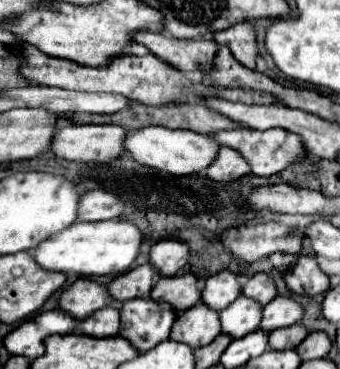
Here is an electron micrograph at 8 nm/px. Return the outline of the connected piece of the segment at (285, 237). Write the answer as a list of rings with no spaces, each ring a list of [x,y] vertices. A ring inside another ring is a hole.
[[[265,213],[265,215],[257,215],[253,221],[247,221],[243,227],[233,227],[233,229],[227,229],[223,231],[221,235],[221,243],[223,247],[235,255],[237,259],[243,259],[247,263],[253,263],[253,261],[259,261],[271,253],[289,253],[289,255],[297,255],[303,247],[303,229],[317,221],[319,217],[305,217],[305,215],[277,215],[277,213]],[[299,225],[299,233],[295,235],[289,235],[289,229]]]

